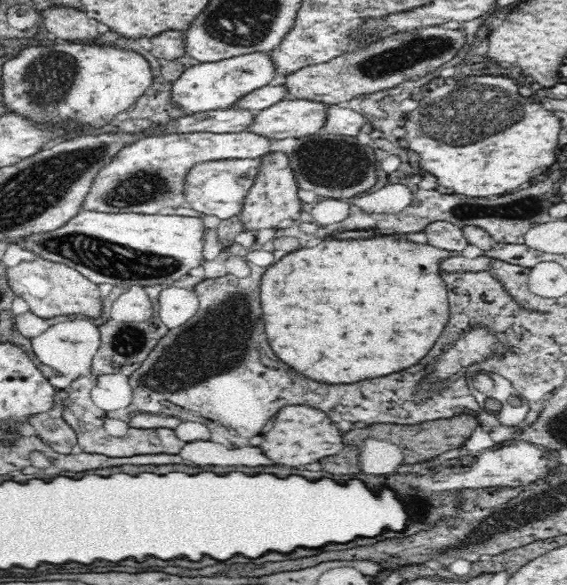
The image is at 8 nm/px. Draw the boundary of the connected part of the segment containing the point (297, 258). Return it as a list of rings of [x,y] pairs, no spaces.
[[[392,232],[364,241],[330,238],[314,243],[318,245],[285,253],[261,277],[266,335],[280,360],[298,372],[302,369],[306,377],[330,384],[380,377],[418,363],[449,320],[448,290],[440,276],[440,263],[460,252],[394,238]]]

